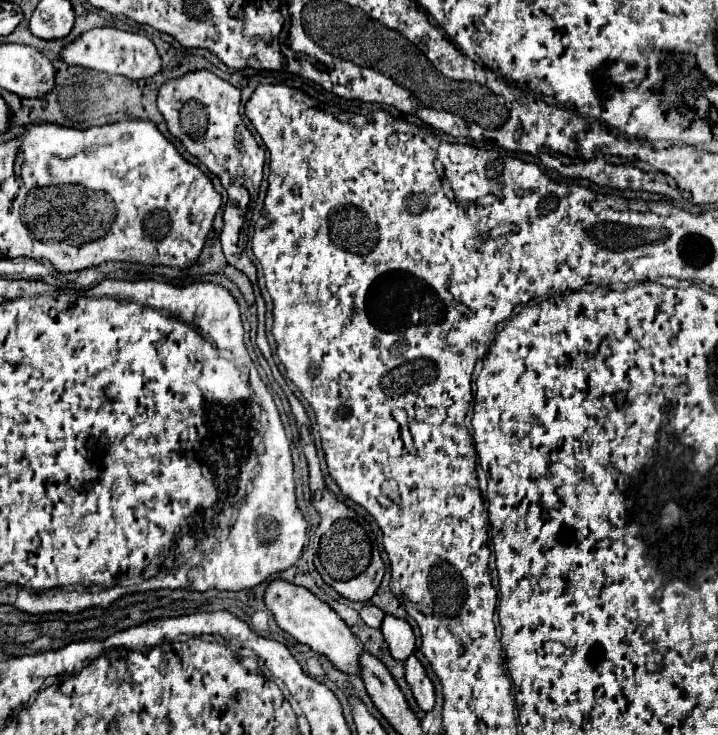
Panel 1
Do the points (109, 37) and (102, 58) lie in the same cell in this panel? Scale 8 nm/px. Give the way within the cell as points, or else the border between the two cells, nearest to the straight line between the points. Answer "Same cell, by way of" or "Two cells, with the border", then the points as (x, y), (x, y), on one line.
Same cell, by way of (106, 48)

